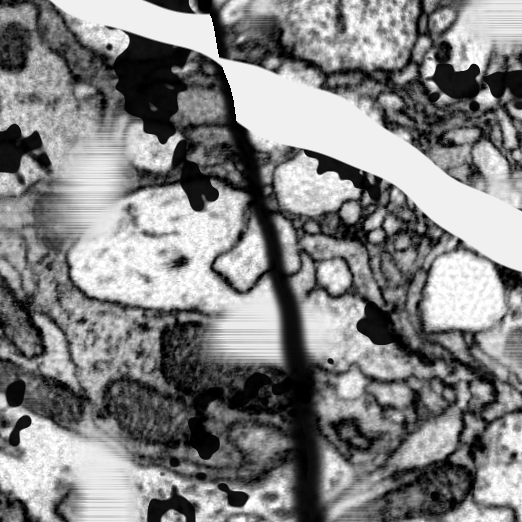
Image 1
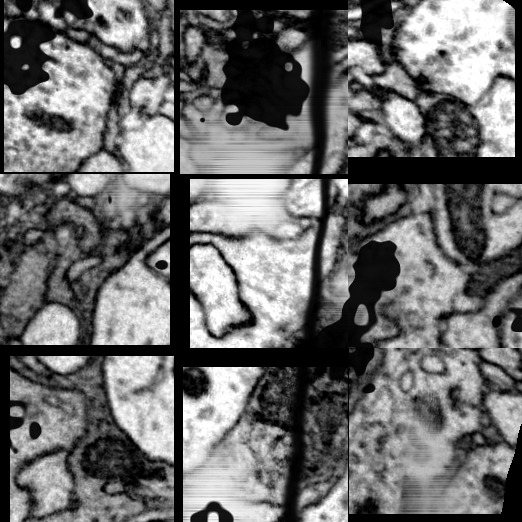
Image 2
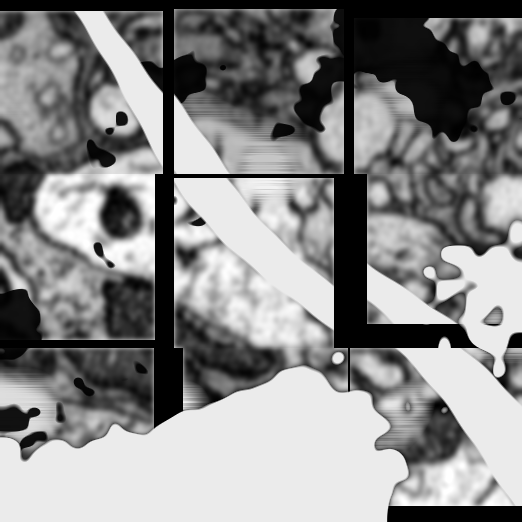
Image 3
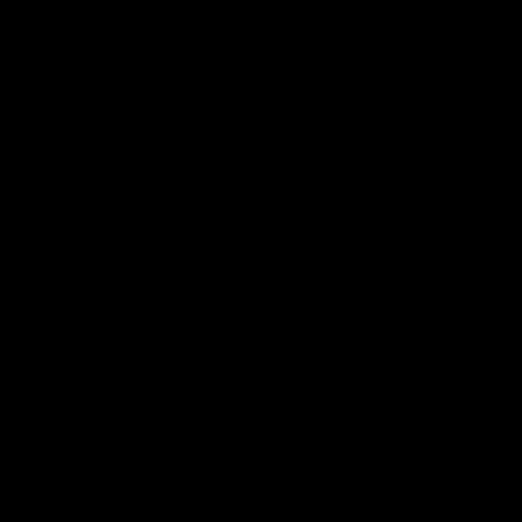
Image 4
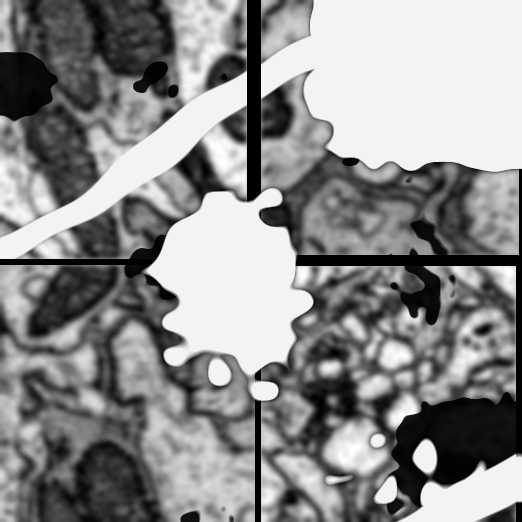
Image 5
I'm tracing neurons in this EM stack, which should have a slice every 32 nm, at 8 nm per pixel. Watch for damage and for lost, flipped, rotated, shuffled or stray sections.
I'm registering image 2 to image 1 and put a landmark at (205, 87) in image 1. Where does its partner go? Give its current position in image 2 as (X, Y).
(15, 268)

